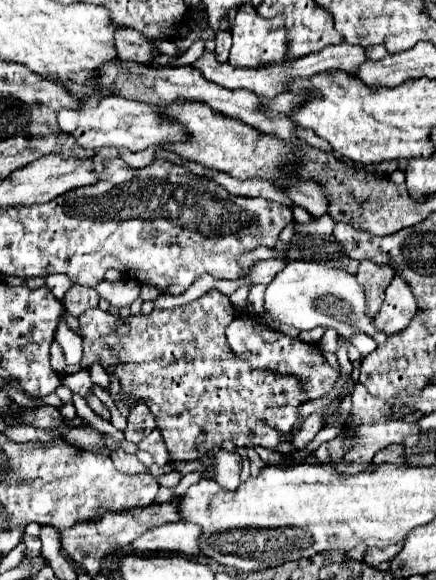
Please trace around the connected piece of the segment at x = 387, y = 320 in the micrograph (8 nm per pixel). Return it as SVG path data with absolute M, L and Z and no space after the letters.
M396 274L392 284L386 288L386 298L384 298L380 312L374 318L374 324L376 324L376 328L384 330L386 334L400 332L414 318L416 308L418 308L418 304L414 302L410 284L400 274Z

